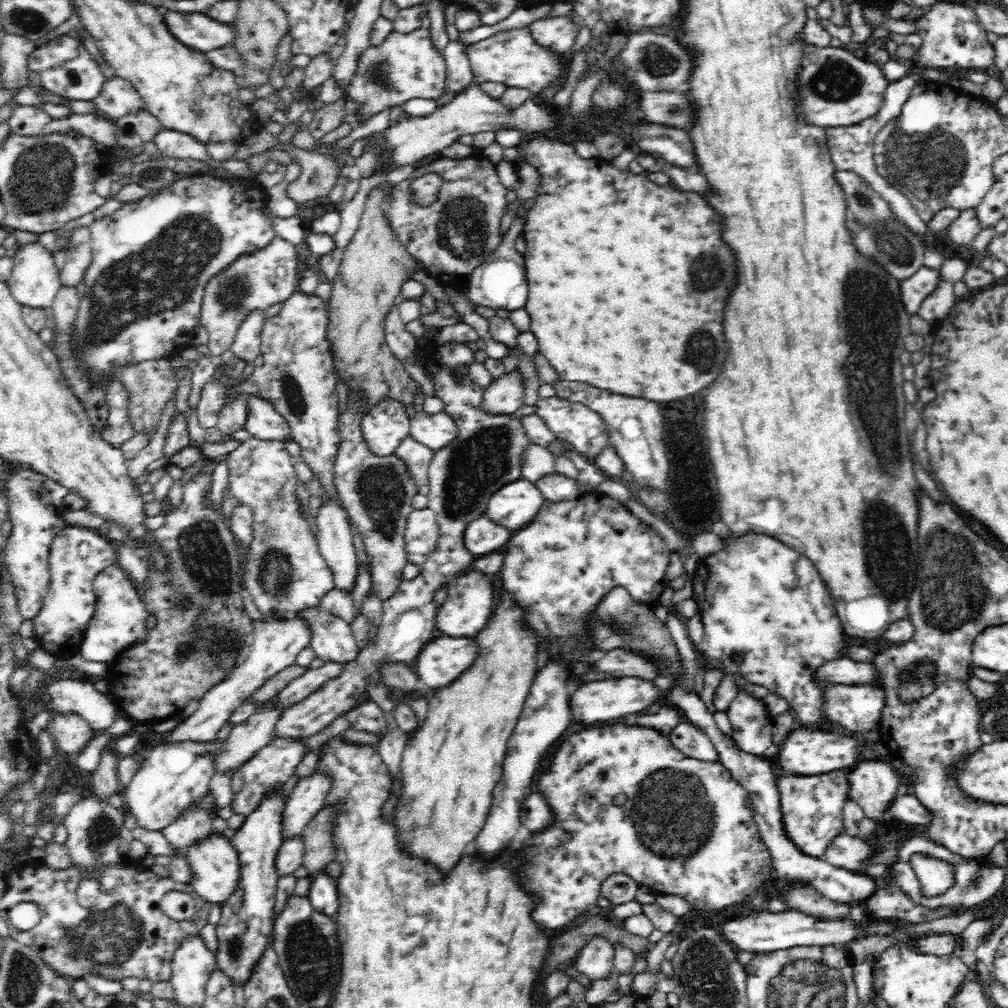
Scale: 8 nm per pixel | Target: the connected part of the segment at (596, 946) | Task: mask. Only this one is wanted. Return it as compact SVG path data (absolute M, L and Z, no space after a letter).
M592 936L575 956L572 966L594 981L610 975L613 960L613 944L605 936Z

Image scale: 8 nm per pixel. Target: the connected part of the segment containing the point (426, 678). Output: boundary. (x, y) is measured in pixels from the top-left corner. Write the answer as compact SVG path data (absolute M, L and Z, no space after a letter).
M437 634L414 660L415 671L426 688L442 689L470 669L478 660L480 651L482 648L476 635L450 637Z

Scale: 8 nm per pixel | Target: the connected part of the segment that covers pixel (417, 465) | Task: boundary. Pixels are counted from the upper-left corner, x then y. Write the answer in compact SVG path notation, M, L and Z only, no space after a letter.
M410 434L396 446L394 453L407 462L407 468L410 469L411 476L415 477L419 490L424 491L428 482L428 464L430 464L433 450L414 440Z

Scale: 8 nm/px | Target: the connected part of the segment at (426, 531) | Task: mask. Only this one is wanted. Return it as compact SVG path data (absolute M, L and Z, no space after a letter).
M426 507L414 509L408 517L405 528L407 560L421 566L434 552L439 537L436 513Z

